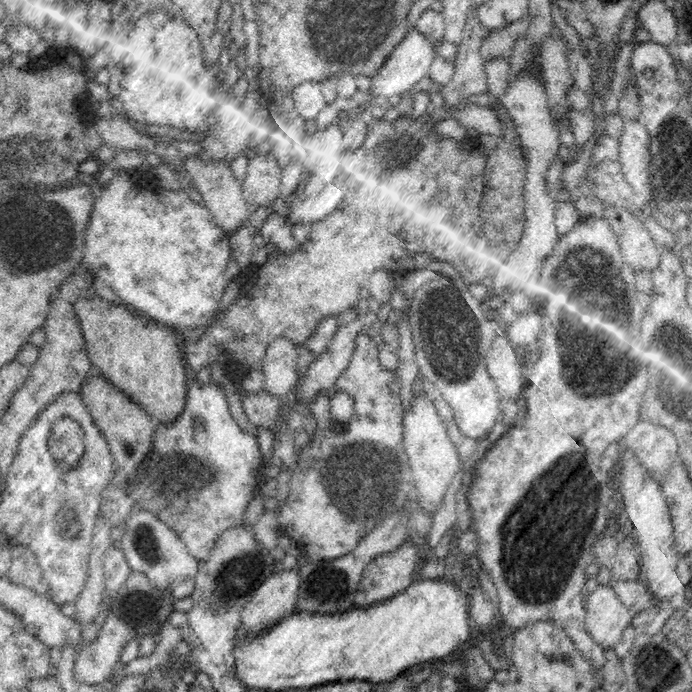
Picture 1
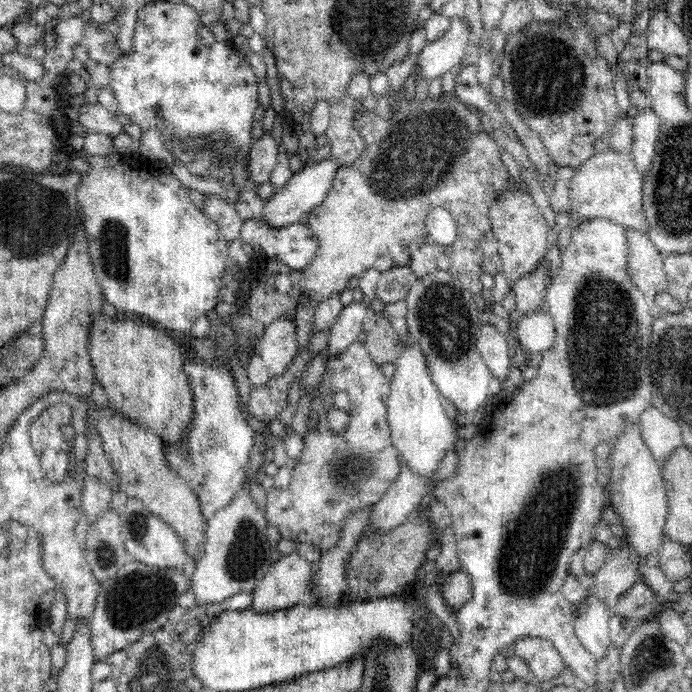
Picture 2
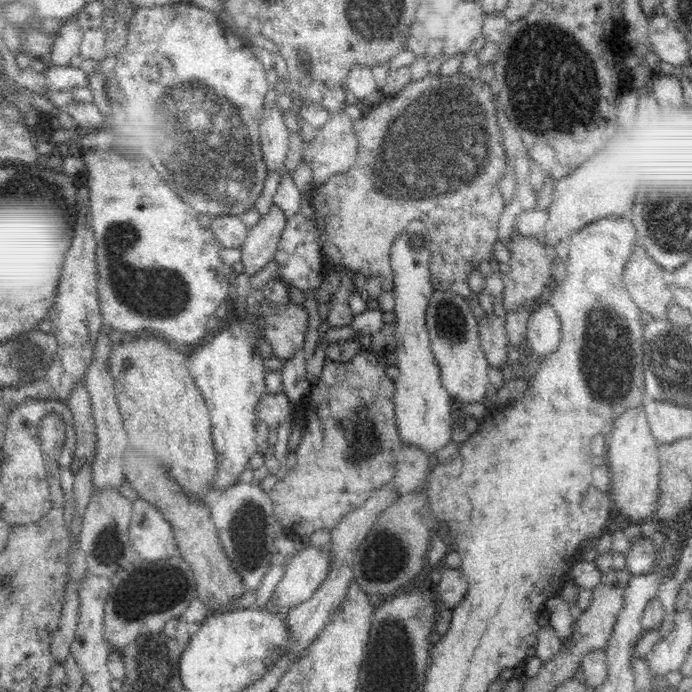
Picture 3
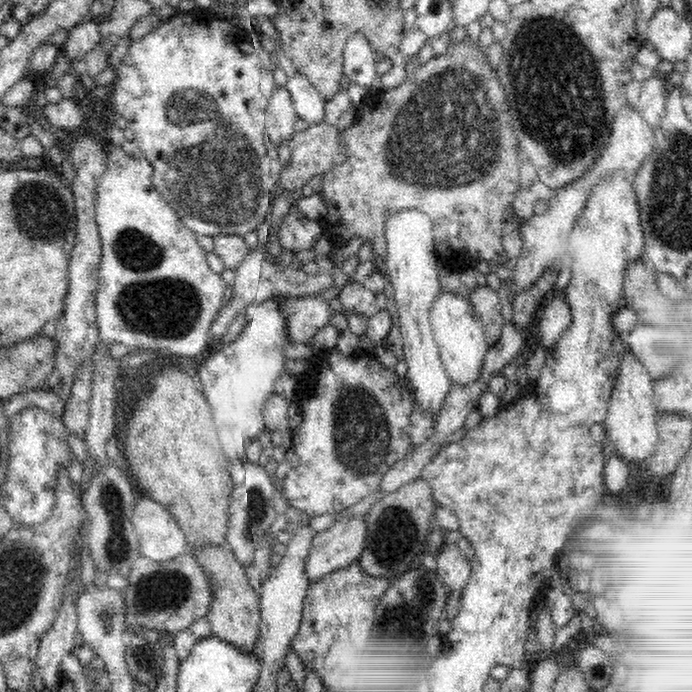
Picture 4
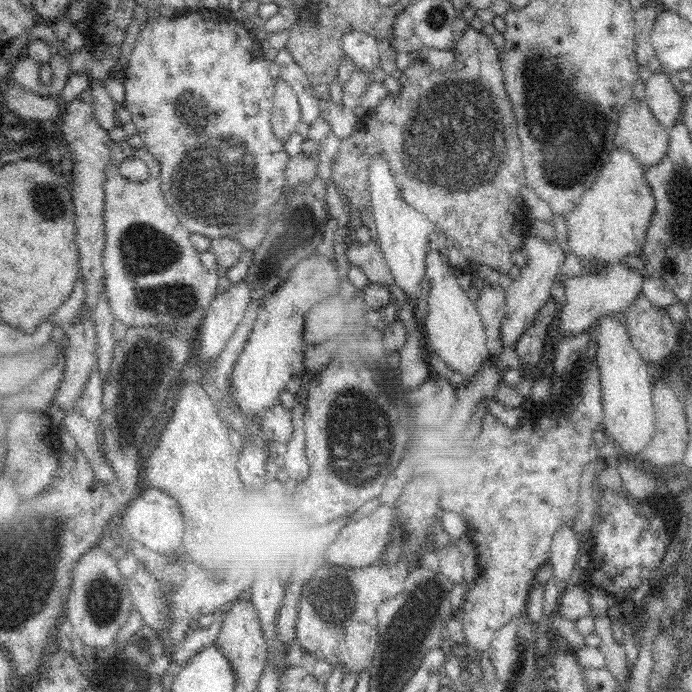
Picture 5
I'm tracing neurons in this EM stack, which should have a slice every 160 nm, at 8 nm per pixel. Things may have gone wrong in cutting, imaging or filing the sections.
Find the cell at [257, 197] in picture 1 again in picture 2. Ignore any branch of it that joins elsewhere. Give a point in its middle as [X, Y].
[265, 151]

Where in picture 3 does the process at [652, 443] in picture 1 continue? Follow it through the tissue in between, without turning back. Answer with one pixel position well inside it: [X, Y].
[669, 423]

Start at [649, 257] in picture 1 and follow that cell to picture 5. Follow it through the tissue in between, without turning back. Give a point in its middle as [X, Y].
[654, 335]

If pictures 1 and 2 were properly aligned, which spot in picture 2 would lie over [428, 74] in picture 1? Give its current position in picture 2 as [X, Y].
[439, 84]

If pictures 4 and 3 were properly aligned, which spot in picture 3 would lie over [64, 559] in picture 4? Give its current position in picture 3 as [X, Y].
[64, 552]

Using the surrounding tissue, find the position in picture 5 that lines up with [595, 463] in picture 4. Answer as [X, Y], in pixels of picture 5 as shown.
[595, 470]

